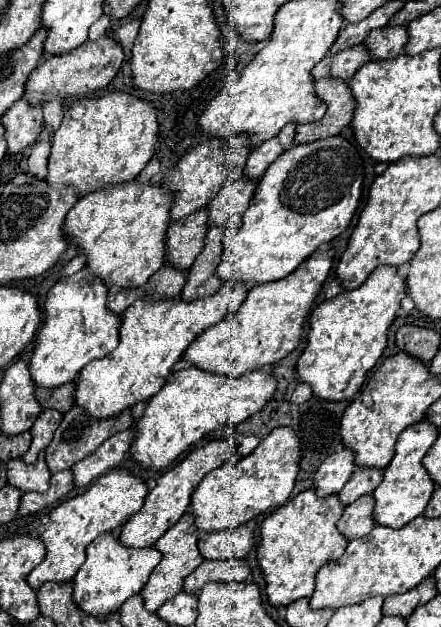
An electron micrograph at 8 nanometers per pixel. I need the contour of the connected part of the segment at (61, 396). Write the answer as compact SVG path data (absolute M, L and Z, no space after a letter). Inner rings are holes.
M74 382L58 386L58 388L52 388L52 390L46 390L46 392L36 392L36 400L42 406L42 410L52 408L52 410L58 410L58 412L66 414L68 408L72 408L72 404L74 404L72 402L72 396L74 396L72 386L74 386Z

